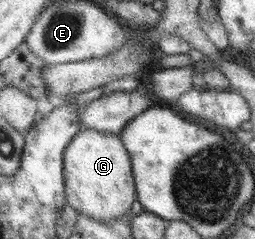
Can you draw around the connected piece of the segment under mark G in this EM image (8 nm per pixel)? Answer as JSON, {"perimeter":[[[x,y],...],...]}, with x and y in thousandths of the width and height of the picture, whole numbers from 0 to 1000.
{"perimeter":[[[373,540],[318,544],[259,615],[247,657],[247,711],[255,732],[255,849],[286,866],[302,891],[325,891],[369,925],[424,925],[498,900],[518,849],[541,833],[518,686],[467,561],[392,556]]]}

